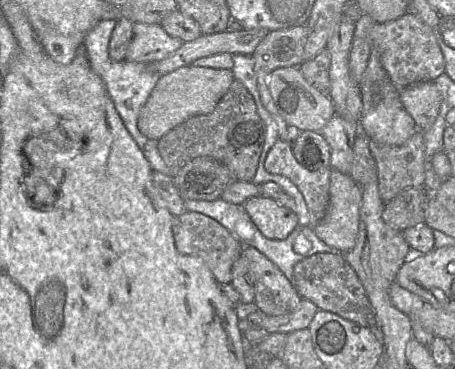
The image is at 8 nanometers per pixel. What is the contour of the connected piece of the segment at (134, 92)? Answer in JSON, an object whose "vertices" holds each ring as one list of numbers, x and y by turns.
{"vertices":[[107,19,99,21,87,34,84,41,84,50,92,70,104,83,105,89,111,98,114,107,121,118,125,128,142,151,149,162,152,171,169,176,169,170,165,165,159,150,158,142,144,136,137,128,138,115,147,101,157,81,162,75,153,69,151,64,138,63,129,60,113,61,109,56,109,42,117,20]]}

